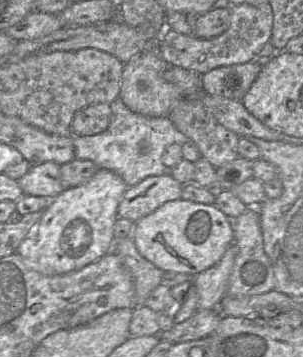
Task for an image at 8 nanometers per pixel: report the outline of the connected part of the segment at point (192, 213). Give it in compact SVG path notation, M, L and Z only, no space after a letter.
M180 198L134 223L132 240L139 254L163 272L196 276L215 265L233 243L232 220L215 205Z

